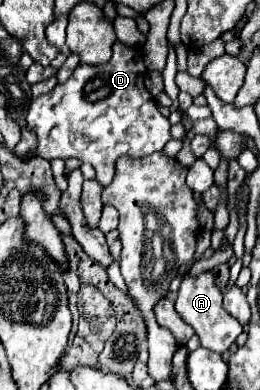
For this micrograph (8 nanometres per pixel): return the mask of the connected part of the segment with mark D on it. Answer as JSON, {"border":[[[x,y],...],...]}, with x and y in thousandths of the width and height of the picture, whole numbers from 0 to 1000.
{"border":[[[442,108],[435,144],[404,164],[304,164],[273,200],[242,215],[219,215],[196,236],[158,241],[119,262],[104,318],[119,333],[135,333],[150,369],[135,385],[135,400],[150,395],[173,410],[212,405],[296,405],[312,415],[350,421],[373,436],[373,467],[388,477],[412,477],[435,462],[442,446],[442,410],[473,395],[488,400],[565,400],[581,390],[627,385],[627,374],[658,359],[650,344],[650,308],[612,287],[596,251],[558,226],[558,195],[565,174],[550,164],[550,138],[535,123],[488,118],[473,108]]]}

